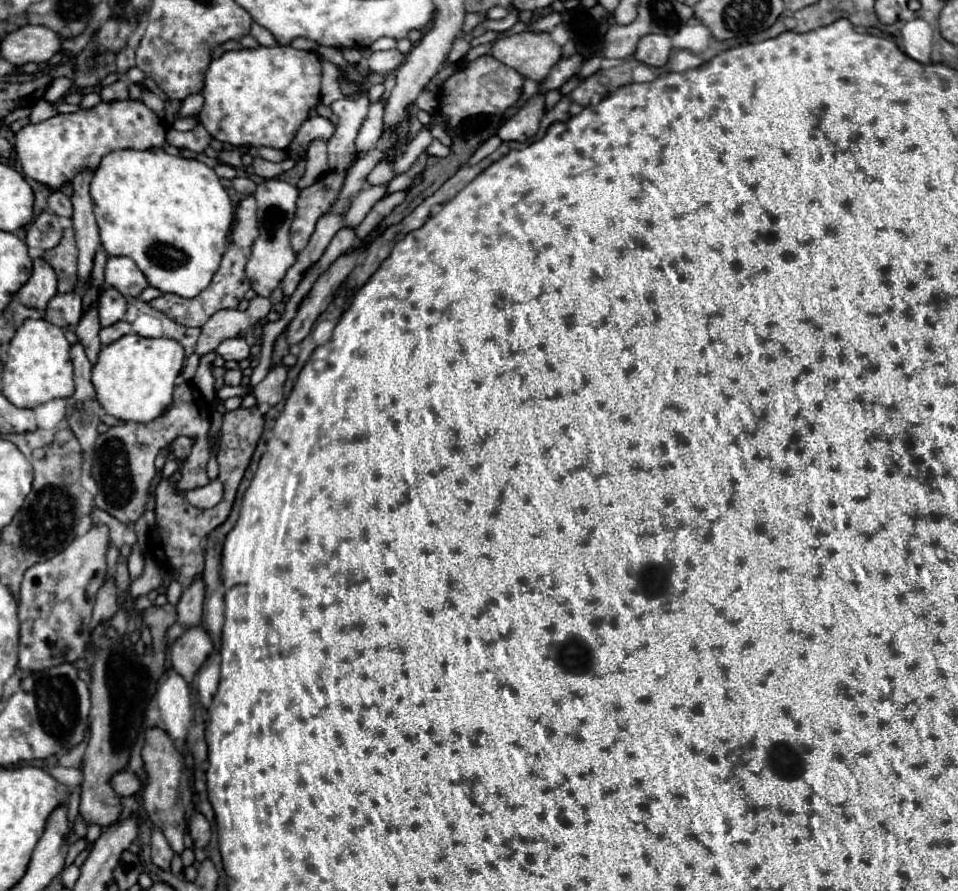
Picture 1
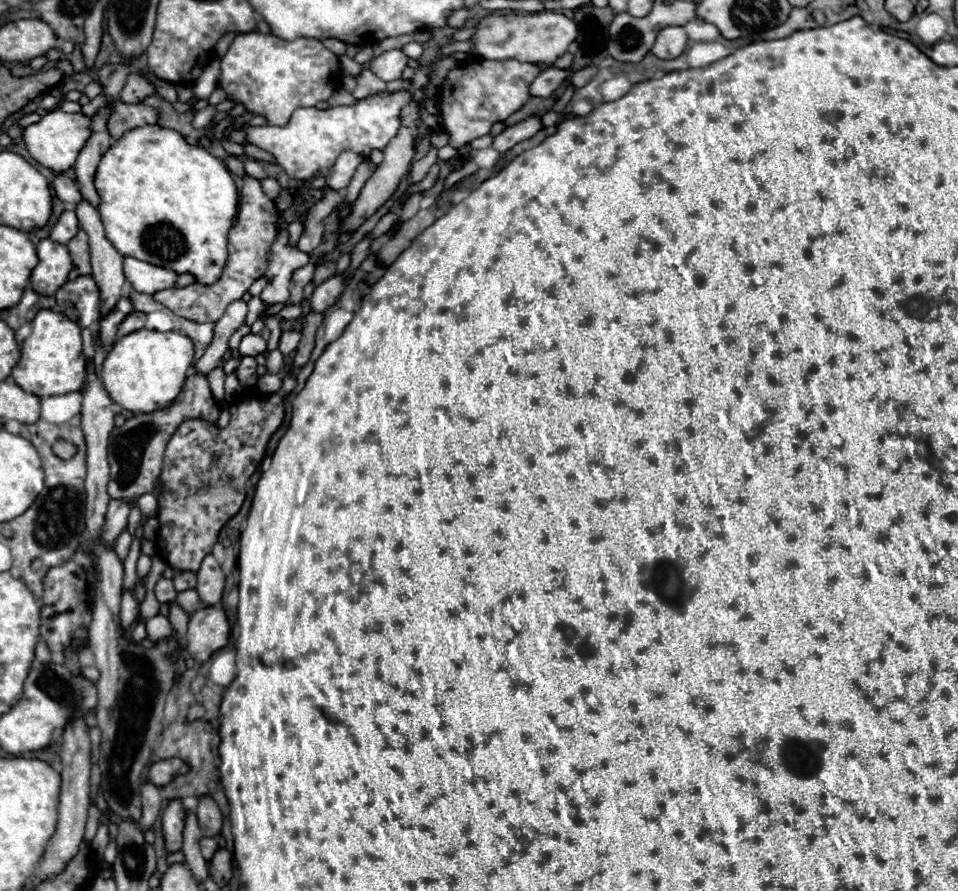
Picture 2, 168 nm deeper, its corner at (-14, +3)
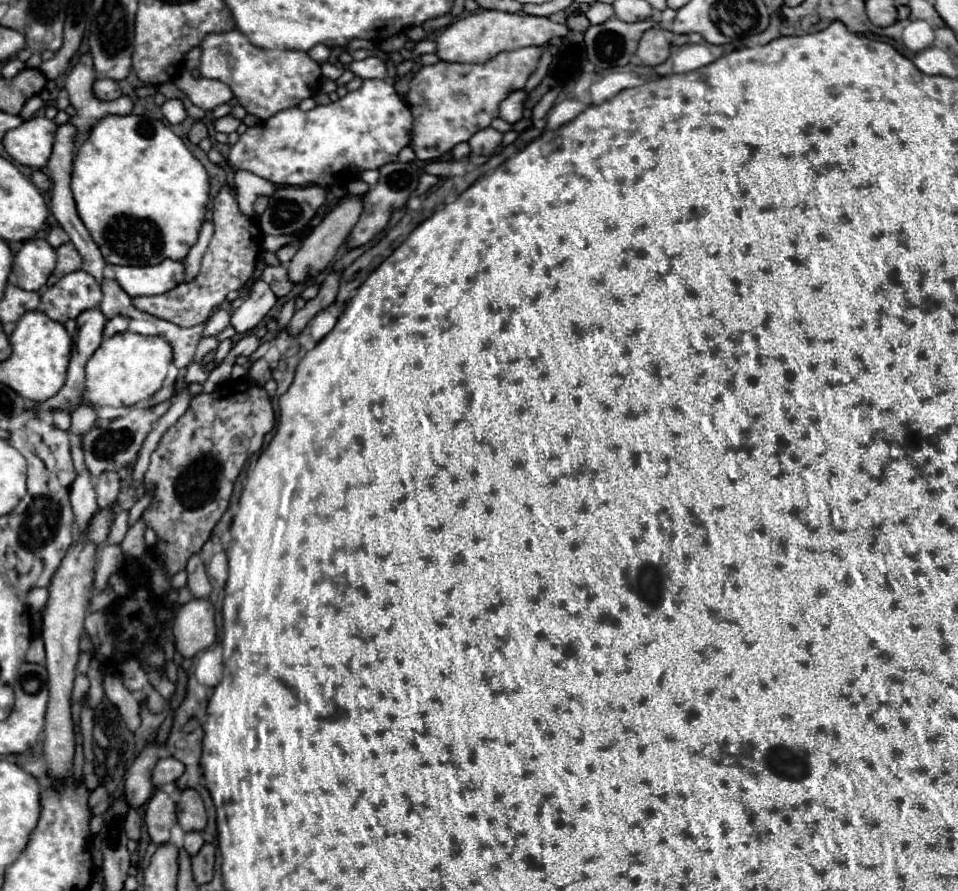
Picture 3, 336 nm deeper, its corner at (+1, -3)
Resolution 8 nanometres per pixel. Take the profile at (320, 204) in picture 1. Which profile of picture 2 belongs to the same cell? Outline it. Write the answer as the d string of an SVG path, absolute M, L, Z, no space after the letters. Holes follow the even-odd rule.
M326 191L326 197L322 201L318 201L310 213L308 213L308 219L304 223L304 233L298 241L298 249L304 251L304 253L312 253L312 249L316 249L322 241L322 233L324 233L324 217L328 217L332 213L332 209L336 207L336 203L340 201L340 193L336 191Z

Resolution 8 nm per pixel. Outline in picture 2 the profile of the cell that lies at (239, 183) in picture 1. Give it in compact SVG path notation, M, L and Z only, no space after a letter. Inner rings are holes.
M270 177L262 179L262 189L264 189L264 193L266 193L272 201L276 201L276 199L280 197L280 191L282 191L280 183L278 183L276 179L270 179Z

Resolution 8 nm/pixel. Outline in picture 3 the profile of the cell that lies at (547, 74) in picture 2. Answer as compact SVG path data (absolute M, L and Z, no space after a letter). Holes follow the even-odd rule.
M521 89L521 91L513 91L507 99L501 101L501 107L499 107L499 115L501 119L509 121L509 123L517 123L521 117L523 117L523 103L527 99L527 93Z

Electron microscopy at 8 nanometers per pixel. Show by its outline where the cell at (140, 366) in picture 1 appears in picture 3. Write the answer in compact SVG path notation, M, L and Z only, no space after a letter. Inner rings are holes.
M131 331L103 339L101 347L87 361L85 399L93 405L131 407L151 399L167 377L167 367L173 361L173 349L163 337L143 337Z

